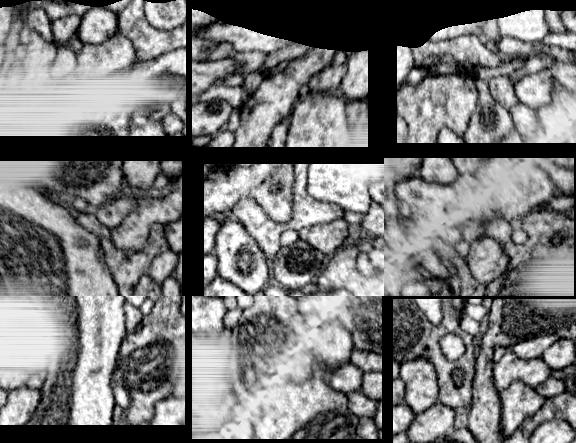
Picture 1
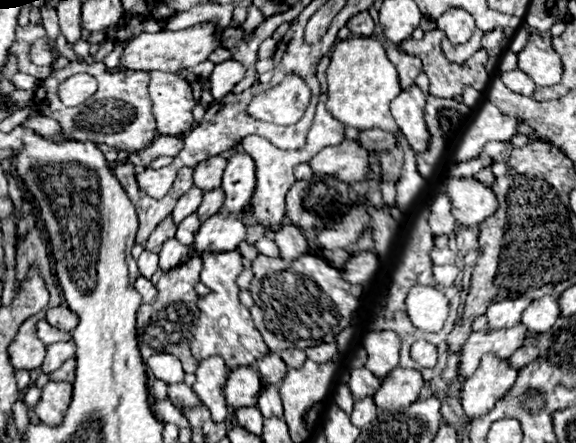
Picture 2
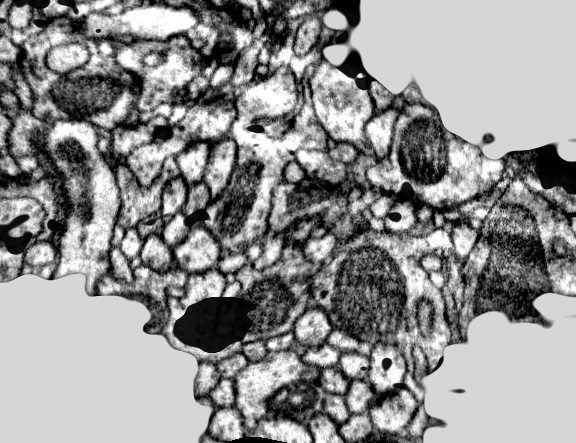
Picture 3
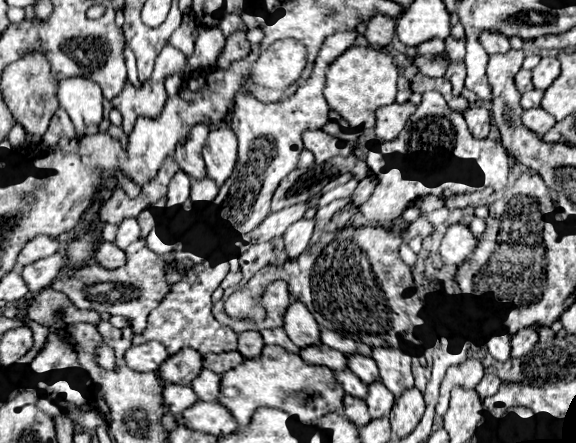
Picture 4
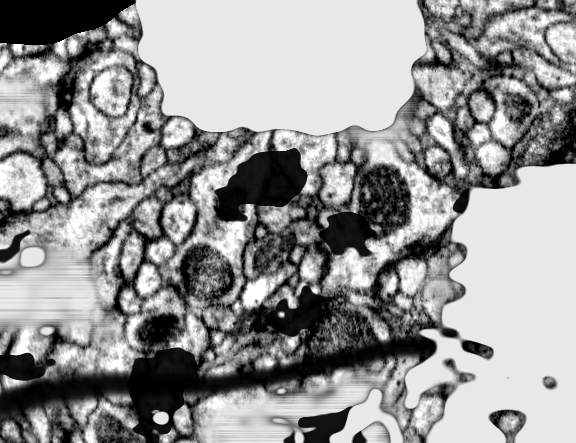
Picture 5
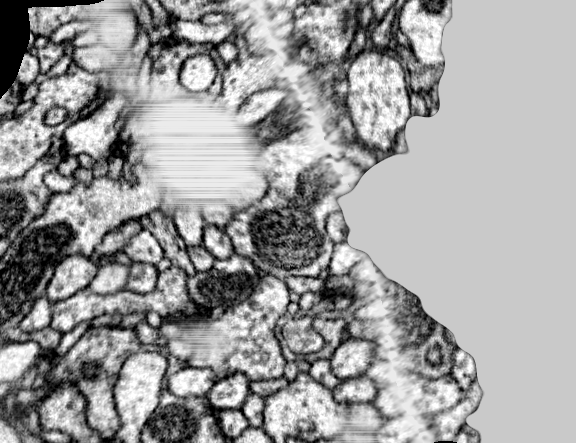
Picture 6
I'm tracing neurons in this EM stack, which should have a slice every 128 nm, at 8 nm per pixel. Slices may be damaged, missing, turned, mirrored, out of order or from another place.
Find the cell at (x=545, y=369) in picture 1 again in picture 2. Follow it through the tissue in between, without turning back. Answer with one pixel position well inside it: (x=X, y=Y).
(x=505, y=343)

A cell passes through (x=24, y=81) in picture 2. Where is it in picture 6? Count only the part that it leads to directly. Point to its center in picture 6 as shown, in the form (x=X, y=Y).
(x=25, y=68)

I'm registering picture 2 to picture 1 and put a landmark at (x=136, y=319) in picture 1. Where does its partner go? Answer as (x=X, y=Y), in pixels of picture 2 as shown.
(x=156, y=289)

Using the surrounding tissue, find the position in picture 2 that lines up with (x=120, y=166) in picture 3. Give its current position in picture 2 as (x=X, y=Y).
(x=126, y=187)

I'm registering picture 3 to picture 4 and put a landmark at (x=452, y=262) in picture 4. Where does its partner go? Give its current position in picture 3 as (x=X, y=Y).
(x=461, y=263)

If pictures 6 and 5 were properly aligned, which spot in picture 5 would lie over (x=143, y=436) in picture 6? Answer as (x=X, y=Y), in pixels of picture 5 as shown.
(x=82, y=439)

